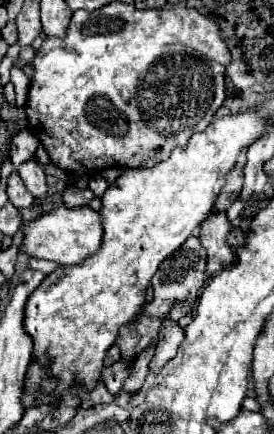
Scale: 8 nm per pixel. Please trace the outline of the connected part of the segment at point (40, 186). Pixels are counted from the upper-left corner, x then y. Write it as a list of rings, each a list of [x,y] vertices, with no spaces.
[[[28,160],[24,164],[20,164],[18,168],[18,174],[20,178],[24,180],[26,188],[36,196],[36,198],[44,198],[46,194],[46,174],[42,170],[42,166],[36,162],[36,160]]]

